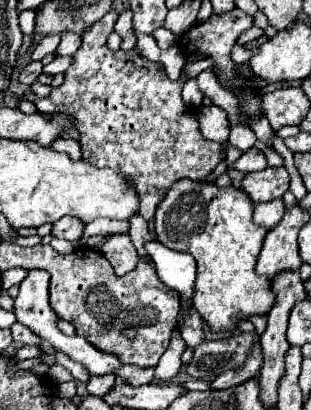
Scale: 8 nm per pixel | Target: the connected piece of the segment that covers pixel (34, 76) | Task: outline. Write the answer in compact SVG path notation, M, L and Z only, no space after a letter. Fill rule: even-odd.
M40 61L31 62L24 68L24 71L20 73L20 81L22 83L34 83L37 81L38 77L42 74L43 64Z

